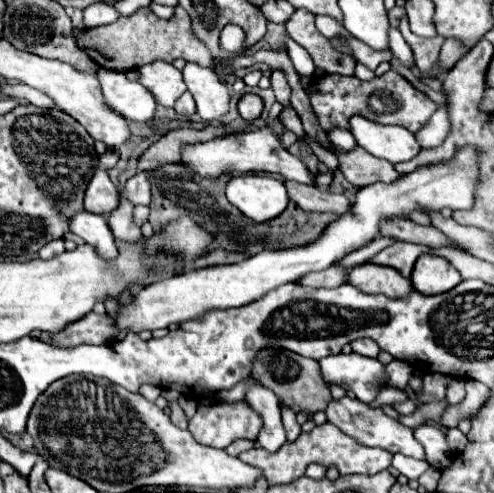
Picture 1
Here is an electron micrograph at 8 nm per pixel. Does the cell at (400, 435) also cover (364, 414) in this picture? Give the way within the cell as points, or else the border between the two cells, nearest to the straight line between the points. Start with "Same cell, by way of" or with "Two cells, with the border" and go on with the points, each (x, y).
Same cell, by way of (382, 423)

